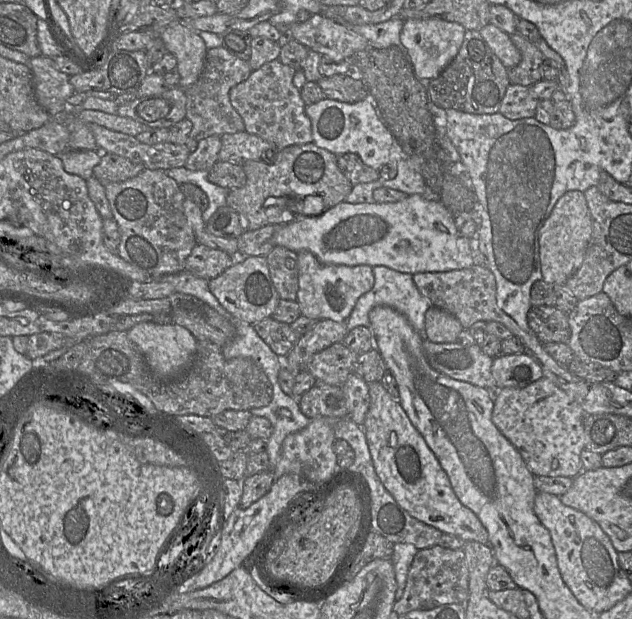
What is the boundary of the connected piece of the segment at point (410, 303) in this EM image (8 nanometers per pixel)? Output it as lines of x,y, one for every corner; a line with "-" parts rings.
374,266
374,285
373,288
359,297
353,310
345,320
347,330
357,326
370,326
369,313
377,306
388,306
401,313
413,327
413,329
424,337
425,313
432,306
430,300
423,296
413,281
413,275
402,273
386,266

